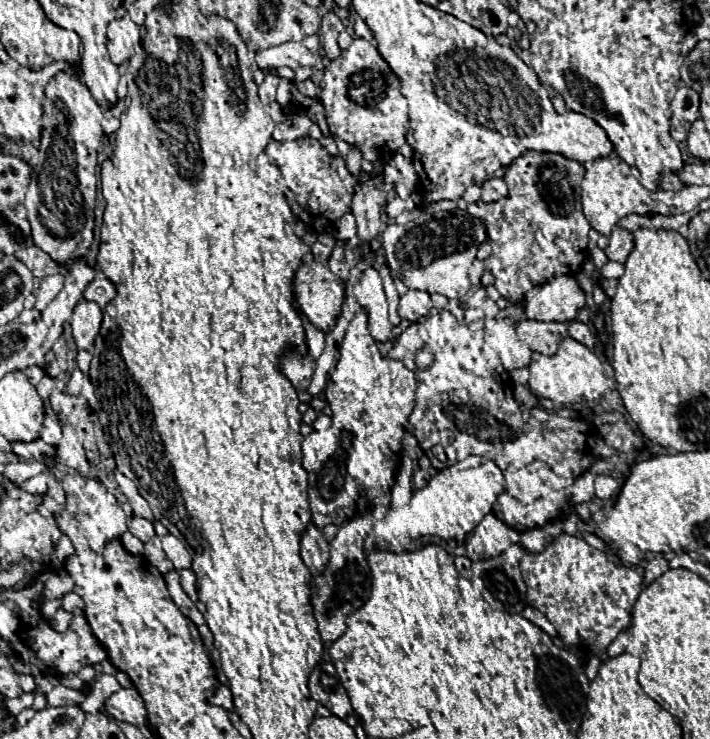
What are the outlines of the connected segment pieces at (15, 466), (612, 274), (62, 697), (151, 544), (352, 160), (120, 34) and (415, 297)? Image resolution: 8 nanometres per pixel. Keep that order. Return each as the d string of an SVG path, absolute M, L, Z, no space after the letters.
M17 460L17 462L9 462L3 466L3 474L15 484L23 484L27 478L41 474L43 470L45 470L45 464L41 460L33 460L33 462Z
M611 260L599 270L599 276L605 276L605 278L619 278L621 274L623 274L623 264L617 264Z
M59 683L45 698L47 698L47 704L52 707L80 705L83 702L83 692L71 690L71 688L67 688L67 686Z
M153 536L153 538L149 538L149 540L145 542L145 556L149 558L151 564L155 564L155 566L159 568L161 574L165 574L167 570L173 568L173 564L169 562L169 558L167 558L167 556L163 554L163 550L161 550L161 540L159 540L159 536Z
M353 146L353 148L345 154L345 162L347 162L349 172L353 172L355 176L361 174L361 150L359 150L357 146Z
M129 16L115 18L107 28L107 52L115 64L127 62L133 54L133 46L139 44L141 32L139 24L135 24Z
M407 290L399 298L399 316L407 322L415 322L421 316L425 316L431 310L431 300L427 292L419 290Z

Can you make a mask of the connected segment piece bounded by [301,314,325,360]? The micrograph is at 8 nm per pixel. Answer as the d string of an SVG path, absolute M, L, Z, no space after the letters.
M301 314L301 320L303 320L305 336L307 336L307 356L311 360L317 360L325 348L325 332L319 330L317 326L313 326L303 314Z

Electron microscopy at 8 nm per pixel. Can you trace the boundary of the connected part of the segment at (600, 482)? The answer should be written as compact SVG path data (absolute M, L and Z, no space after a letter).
M603 474L595 476L595 496L597 498L603 498L603 500L611 498L617 495L619 490L620 484L617 479L603 476Z

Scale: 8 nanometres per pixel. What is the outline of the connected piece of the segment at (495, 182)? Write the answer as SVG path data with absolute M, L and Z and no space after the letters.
M489 178L485 180L485 184L481 186L481 200L485 204L495 202L499 198L503 198L507 194L507 184L503 178Z

